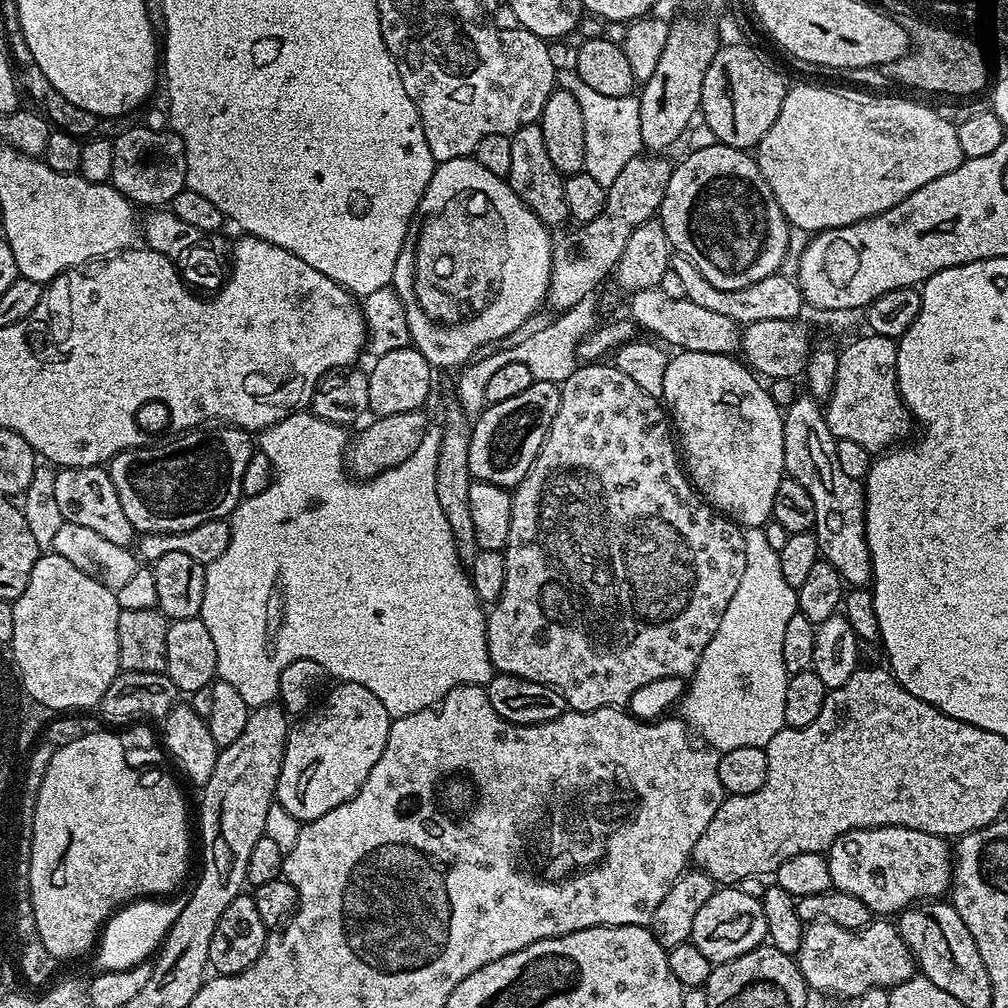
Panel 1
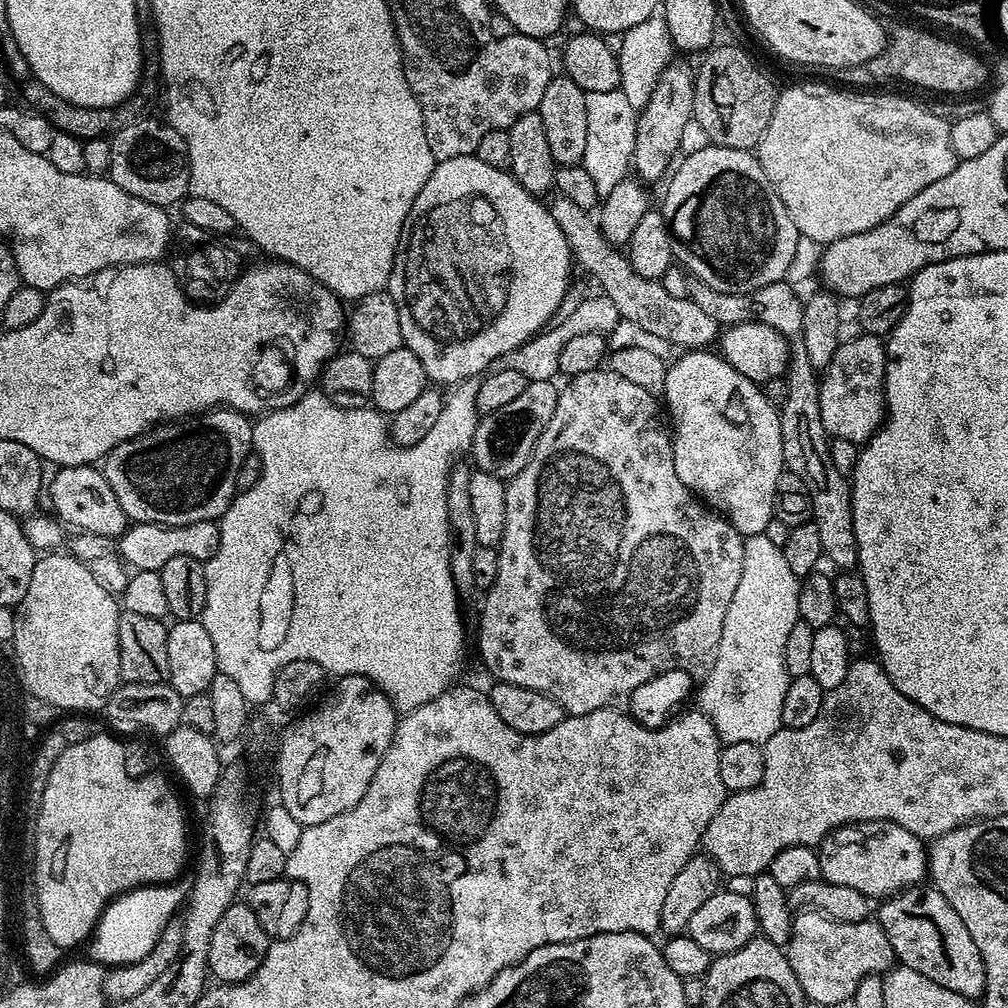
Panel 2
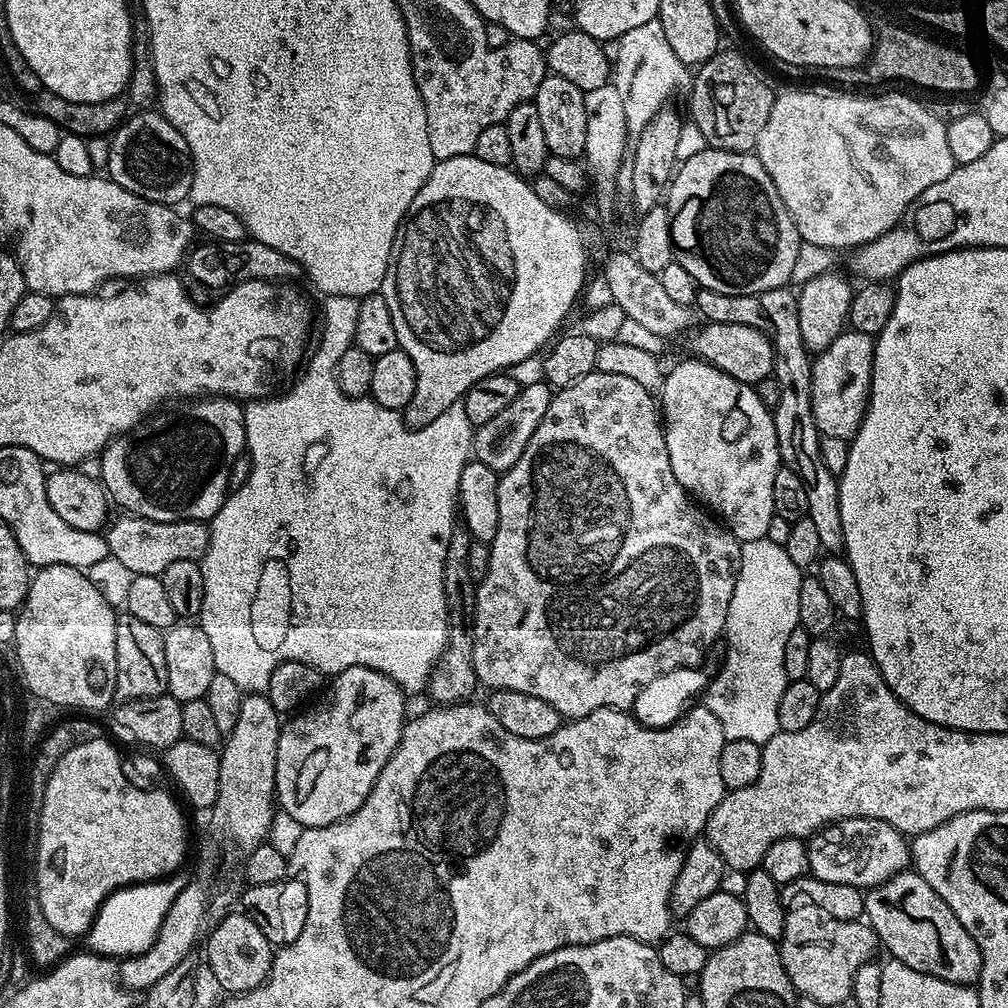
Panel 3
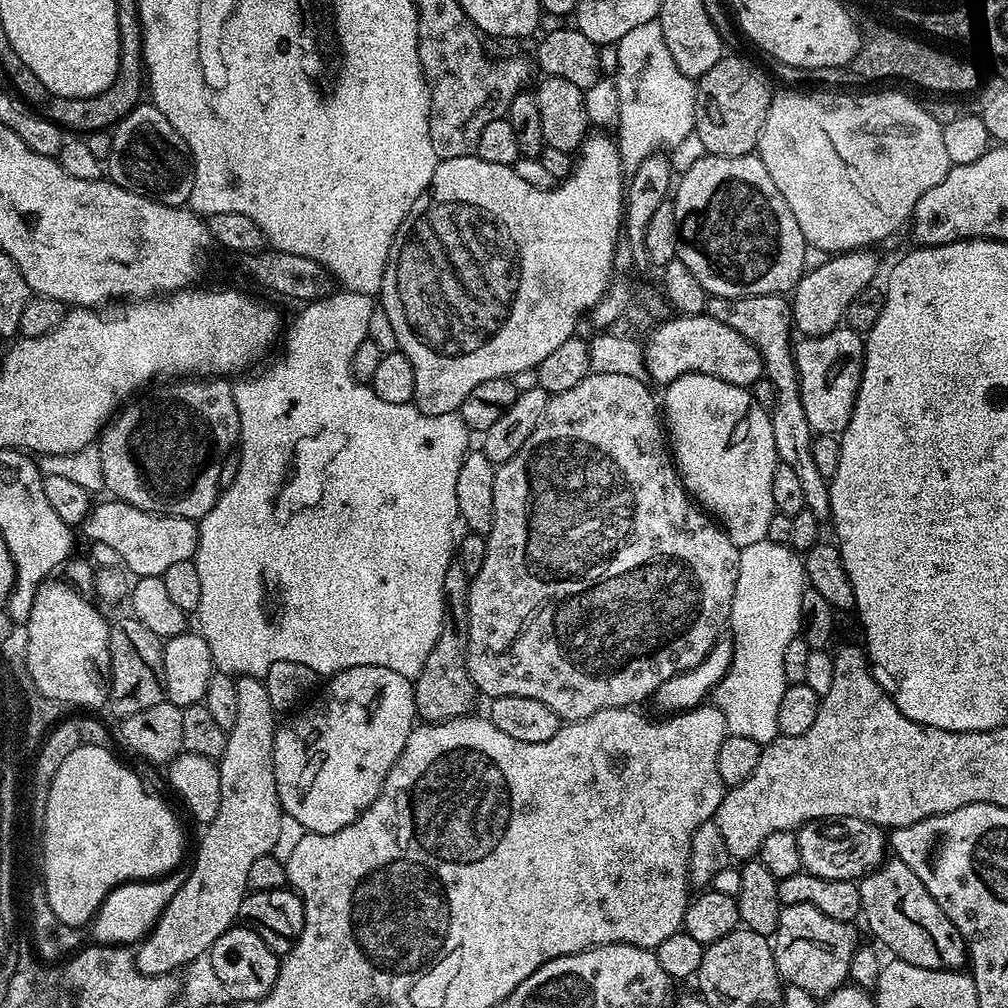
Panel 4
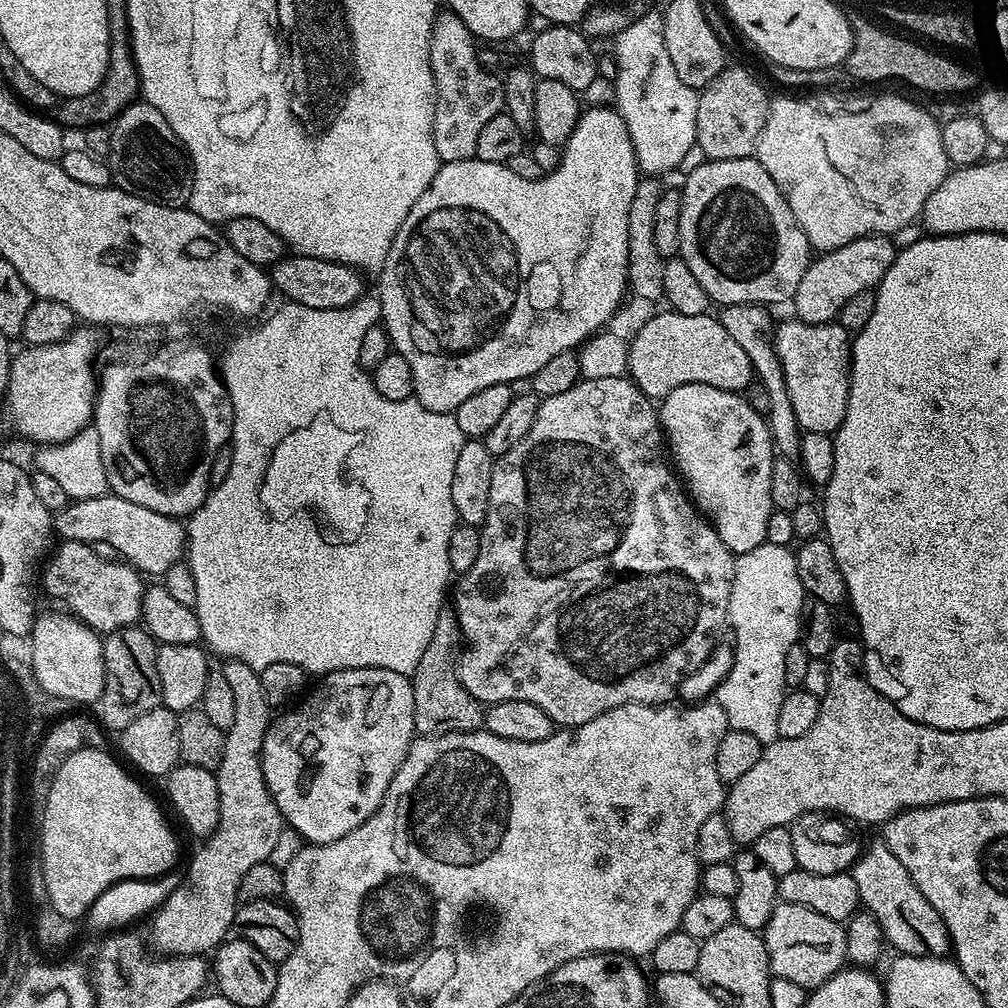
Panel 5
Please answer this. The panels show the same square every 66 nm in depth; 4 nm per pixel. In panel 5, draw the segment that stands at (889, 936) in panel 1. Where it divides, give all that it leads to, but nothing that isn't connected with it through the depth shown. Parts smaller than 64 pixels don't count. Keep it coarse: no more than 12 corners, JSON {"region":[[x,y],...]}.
{"region":[[777,903],[762,930],[773,977],[809,990],[848,958],[845,925]]}

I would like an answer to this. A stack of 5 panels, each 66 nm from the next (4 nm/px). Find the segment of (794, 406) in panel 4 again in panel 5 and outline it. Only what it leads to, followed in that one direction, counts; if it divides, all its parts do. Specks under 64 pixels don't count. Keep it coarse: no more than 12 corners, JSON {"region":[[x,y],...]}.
{"region":[[726,304],[718,319],[770,393],[768,429],[781,457],[802,429],[762,304]]}

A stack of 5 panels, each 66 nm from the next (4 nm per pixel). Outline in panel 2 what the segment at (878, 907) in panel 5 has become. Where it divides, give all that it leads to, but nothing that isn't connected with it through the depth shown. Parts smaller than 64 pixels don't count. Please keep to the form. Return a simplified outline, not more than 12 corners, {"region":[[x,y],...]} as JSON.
{"region":[[934,886],[878,919],[903,967],[979,1001],[986,966]]}

